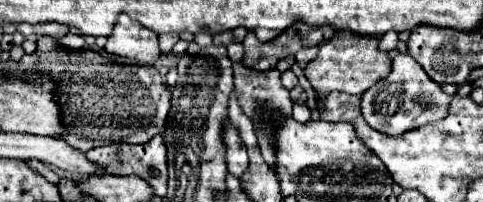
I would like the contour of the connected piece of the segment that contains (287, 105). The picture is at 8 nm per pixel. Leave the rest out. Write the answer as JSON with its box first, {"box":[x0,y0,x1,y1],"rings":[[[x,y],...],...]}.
{"box":[234,61,292,115],"rings":[[[242,61],[234,63],[234,93],[246,115],[254,115],[254,109],[270,109],[270,113],[290,115],[292,99],[290,91],[280,83],[280,71],[256,71]]]}

